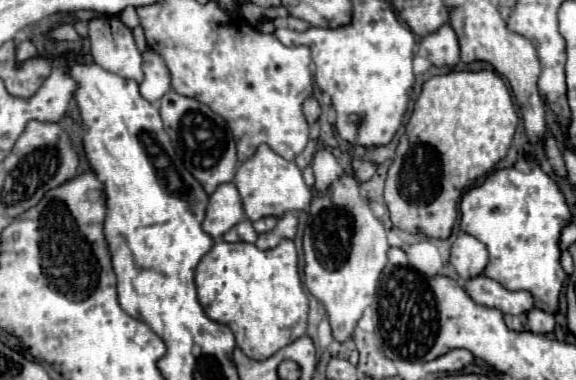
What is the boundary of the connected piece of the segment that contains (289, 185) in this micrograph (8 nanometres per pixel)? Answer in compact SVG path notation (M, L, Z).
M260 145L248 161L244 161L234 177L234 185L240 191L244 213L250 221L258 221L262 217L282 217L288 211L304 211L310 207L310 201L314 197L312 189L306 185L302 171L294 161L288 161L274 153L268 145Z

